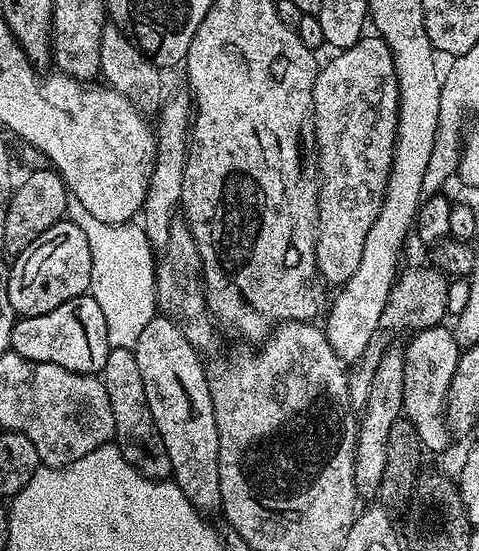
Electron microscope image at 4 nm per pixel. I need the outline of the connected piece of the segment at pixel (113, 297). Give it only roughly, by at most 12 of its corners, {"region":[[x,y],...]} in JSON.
{"region":[[64,217],[91,251],[88,293],[112,348],[136,347],[157,314],[156,261],[140,223]]}

